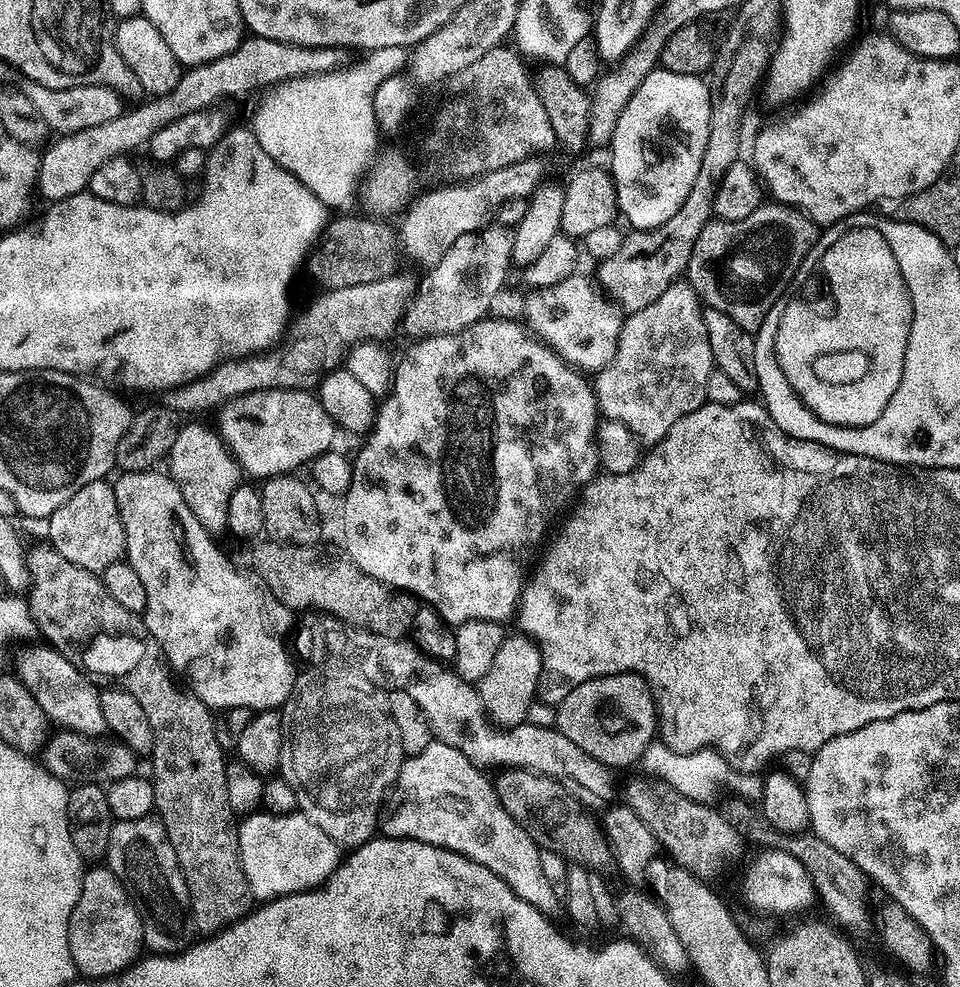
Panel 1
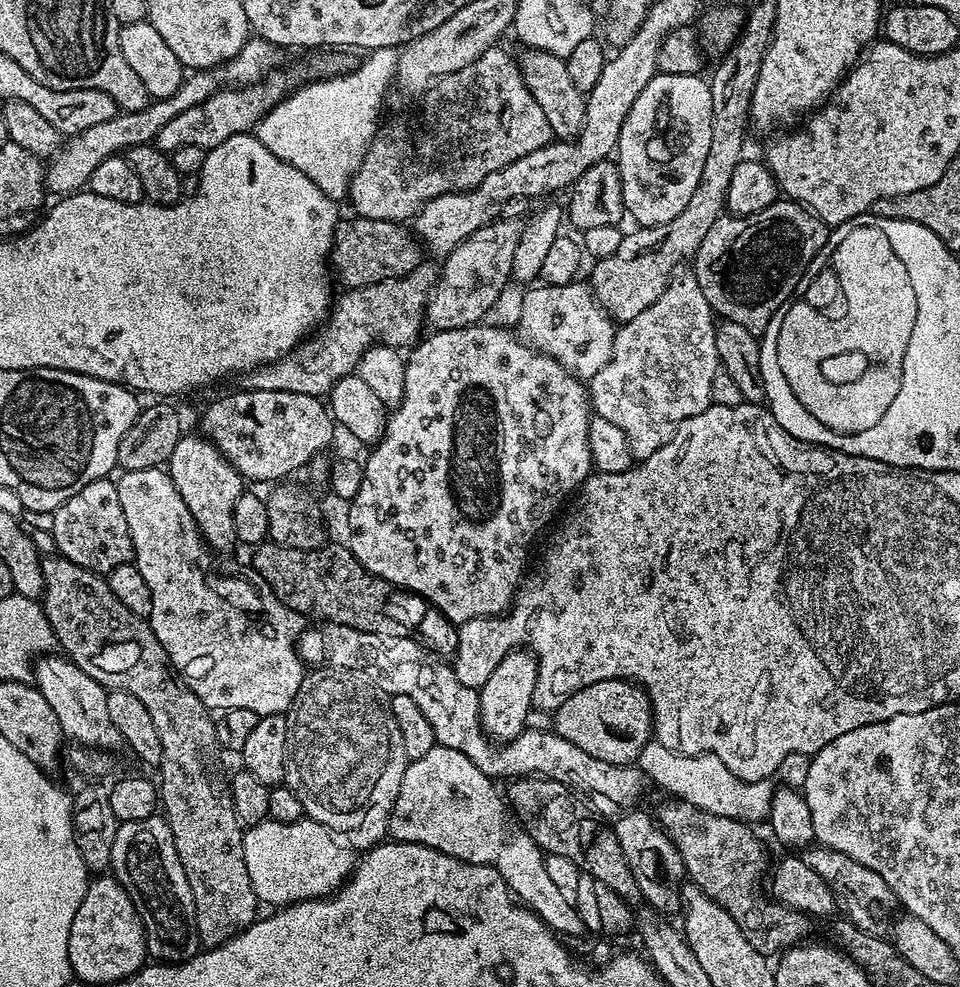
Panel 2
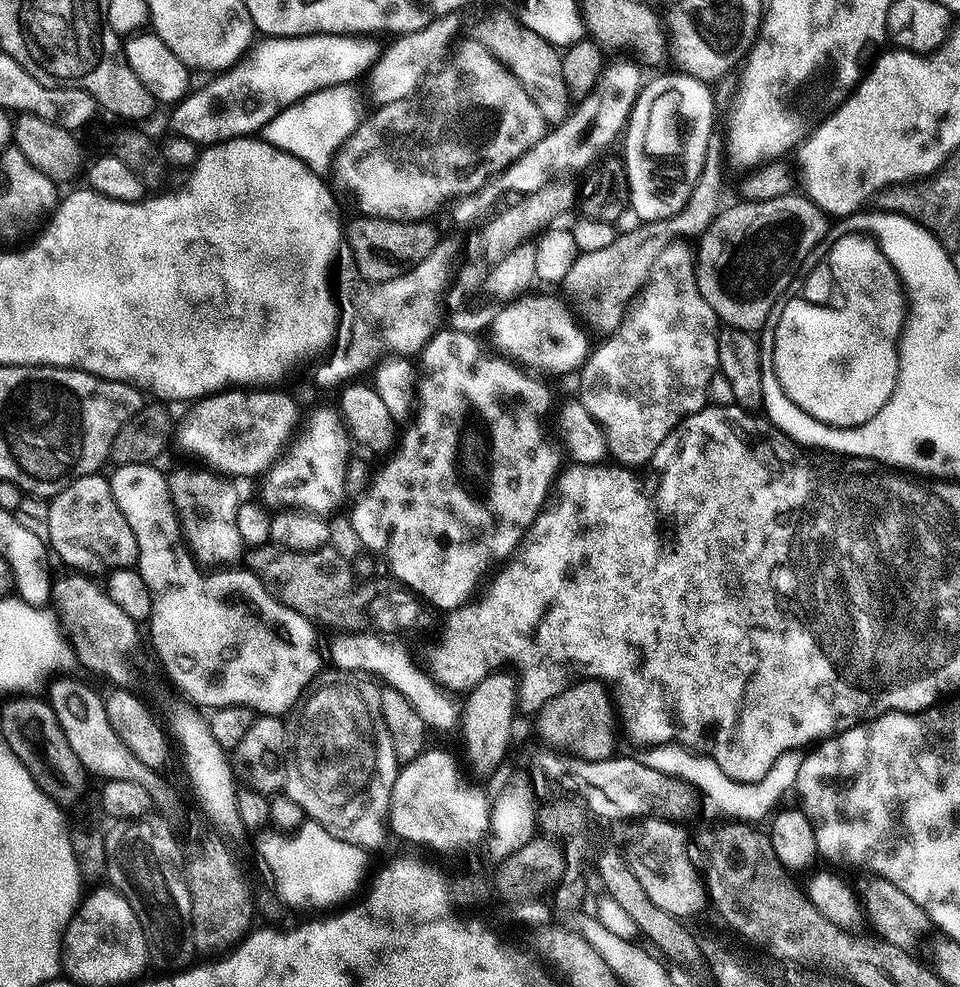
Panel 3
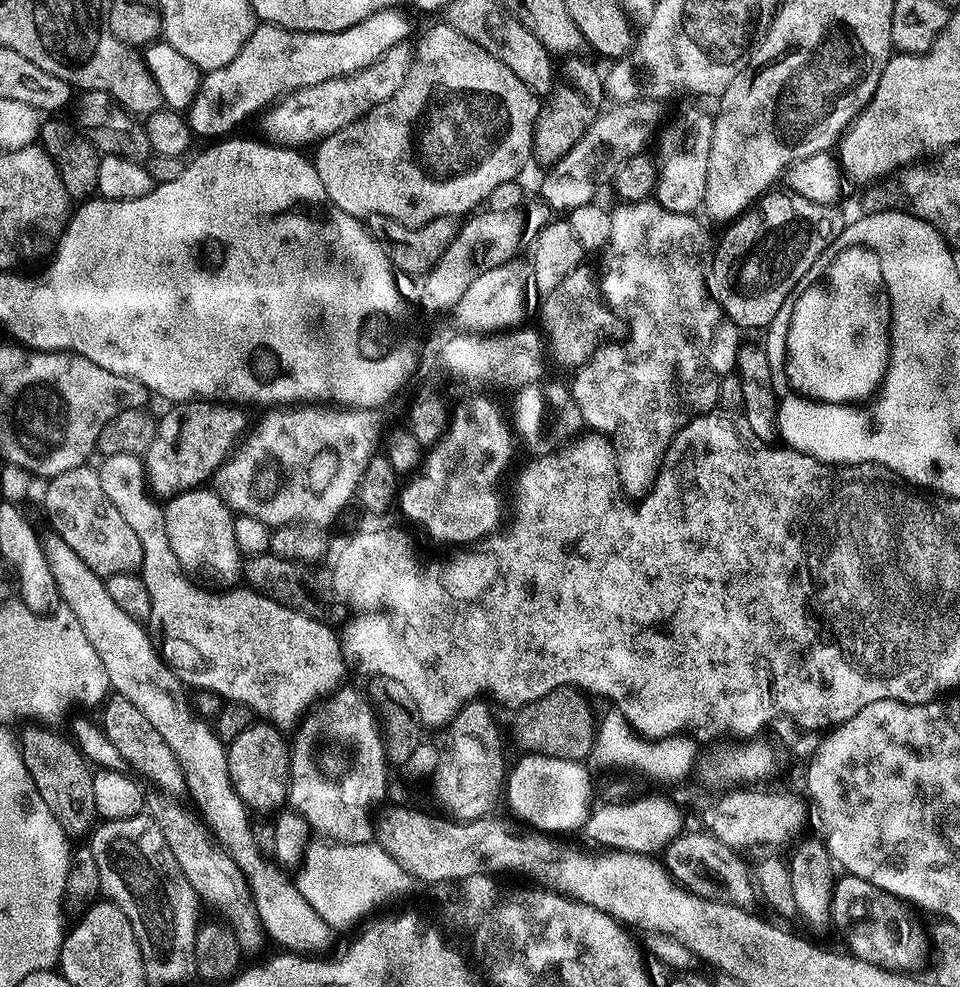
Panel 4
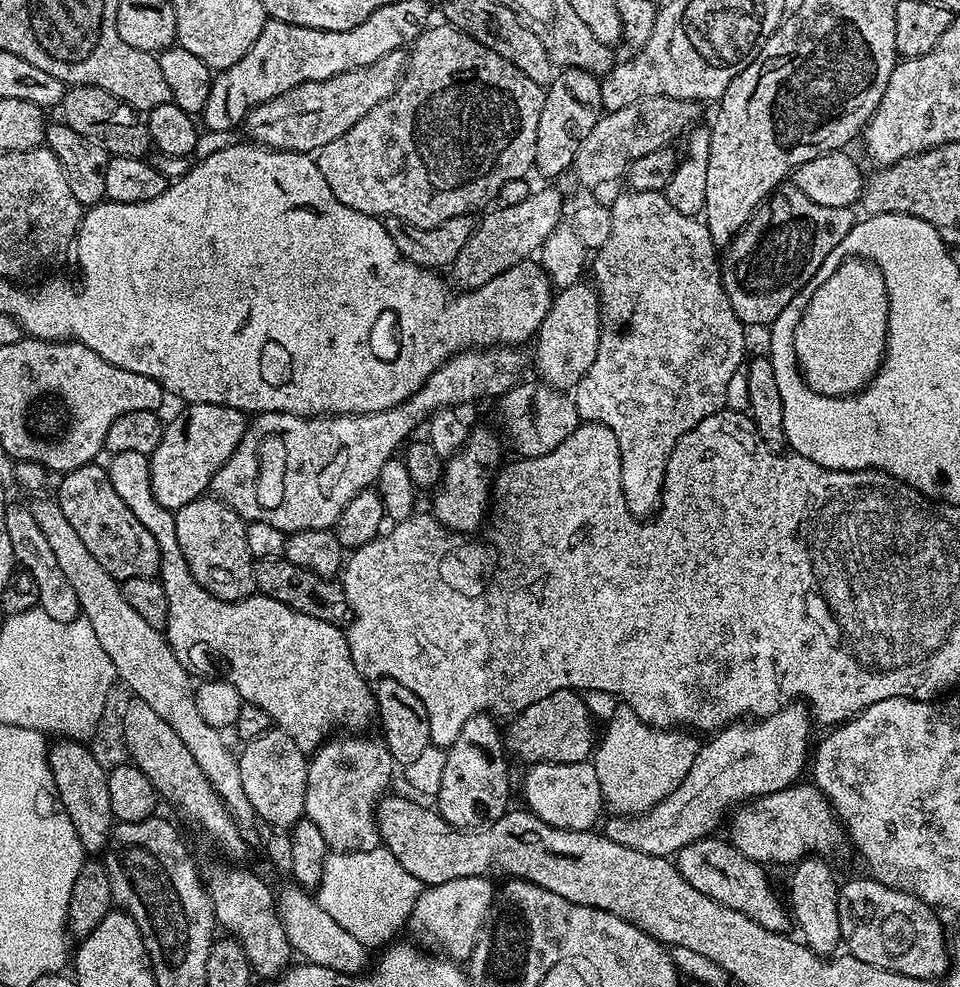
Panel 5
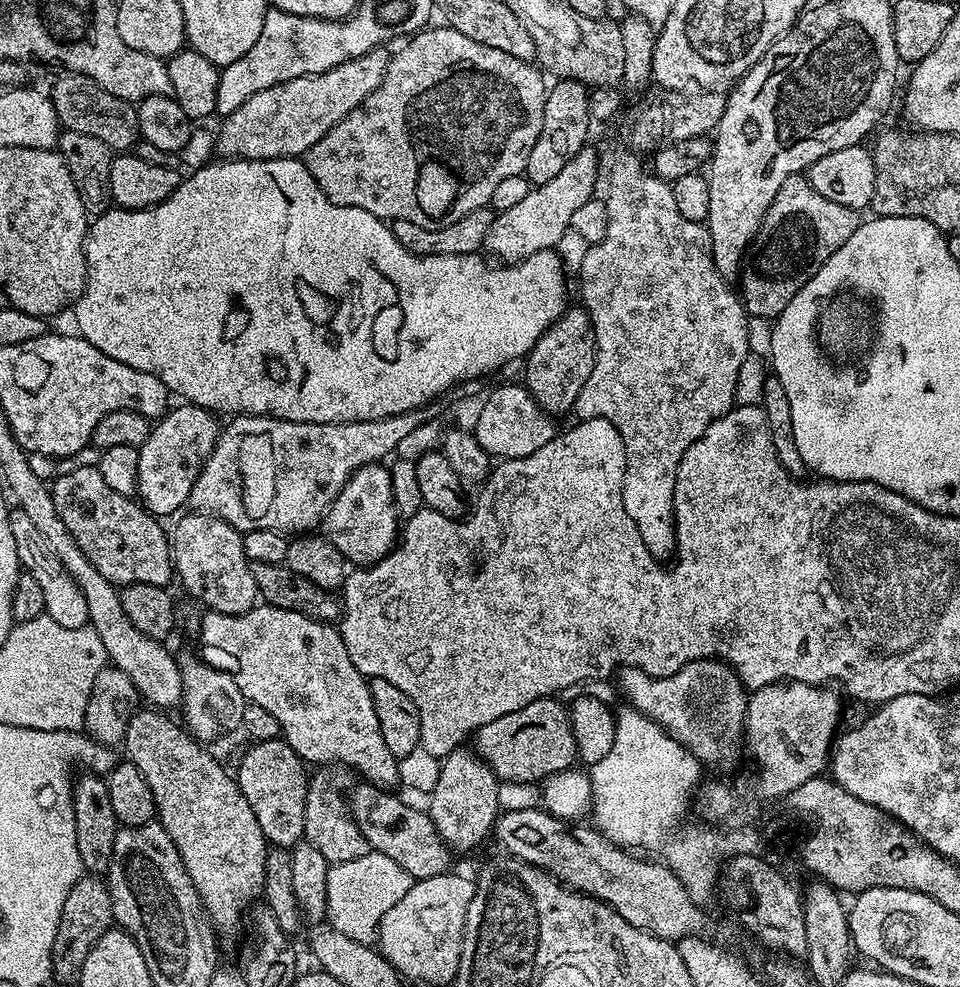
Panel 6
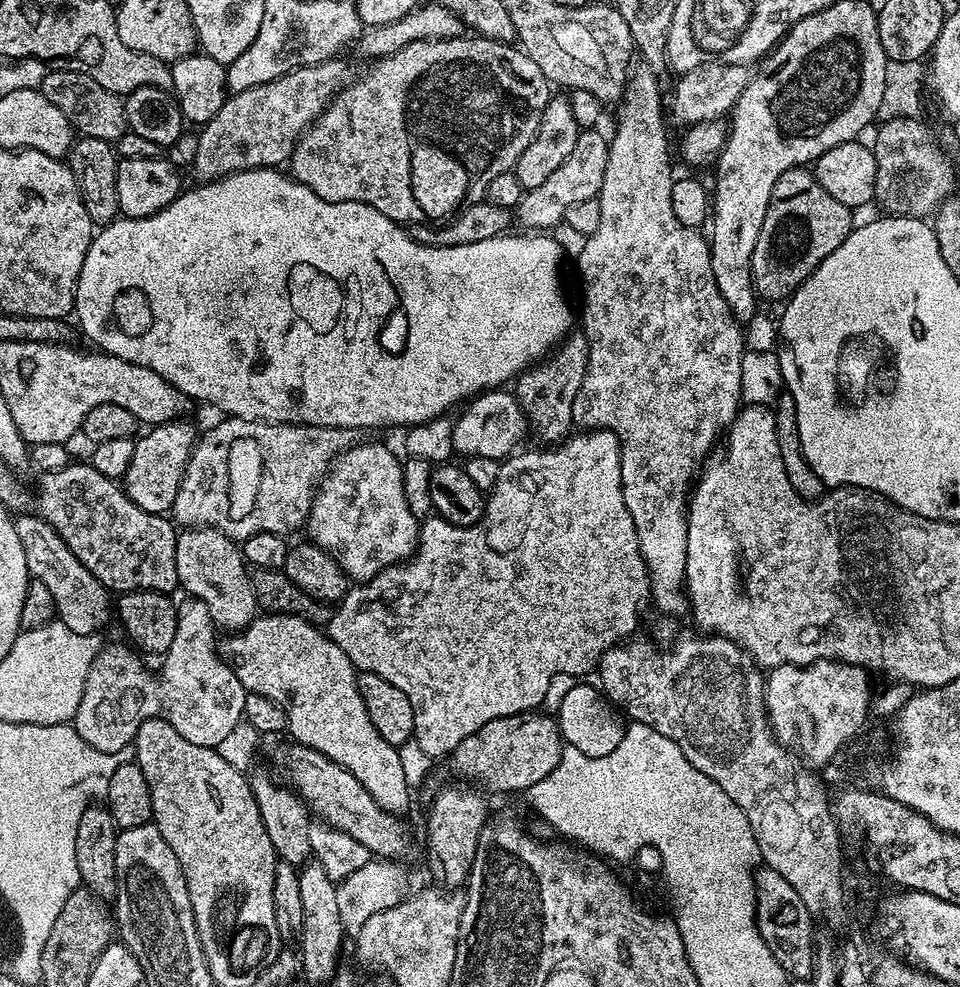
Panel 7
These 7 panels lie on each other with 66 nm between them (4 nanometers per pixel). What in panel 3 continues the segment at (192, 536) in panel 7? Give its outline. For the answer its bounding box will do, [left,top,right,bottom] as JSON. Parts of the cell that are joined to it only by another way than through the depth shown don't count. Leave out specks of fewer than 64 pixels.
[168,468,246,565]

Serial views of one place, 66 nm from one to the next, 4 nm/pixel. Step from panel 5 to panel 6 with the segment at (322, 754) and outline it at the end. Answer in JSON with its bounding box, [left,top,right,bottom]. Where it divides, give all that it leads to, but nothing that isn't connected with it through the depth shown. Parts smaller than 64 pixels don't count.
[304,766,372,865]

